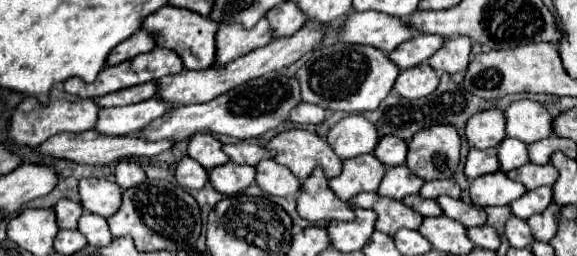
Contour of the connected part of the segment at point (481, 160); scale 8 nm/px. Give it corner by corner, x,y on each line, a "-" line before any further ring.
490,147
490,149
470,149
468,151
468,157
466,157
466,165
464,165
464,175
468,181
480,177
480,175
486,175
486,173
492,173
492,171
498,171
496,169
496,151

